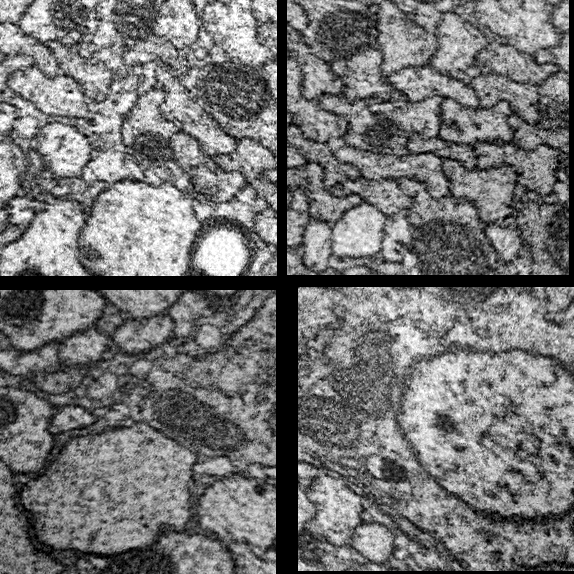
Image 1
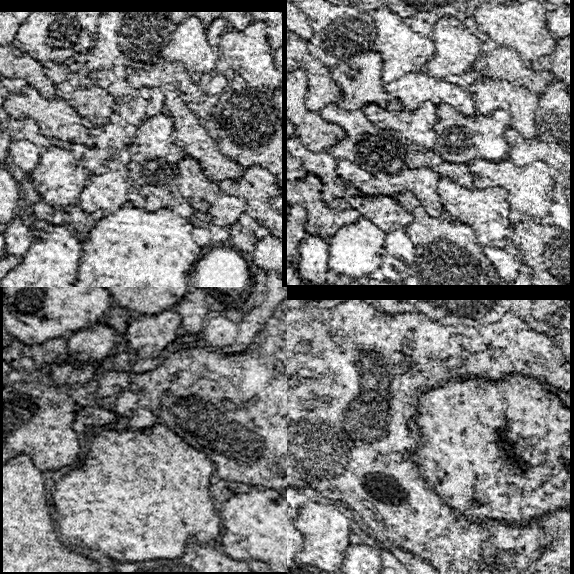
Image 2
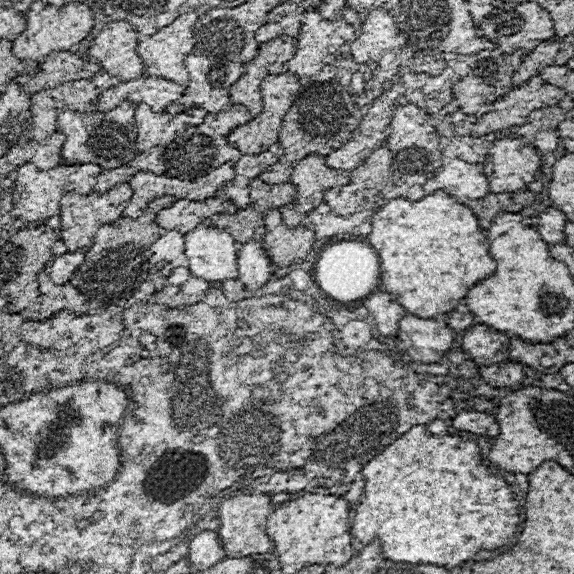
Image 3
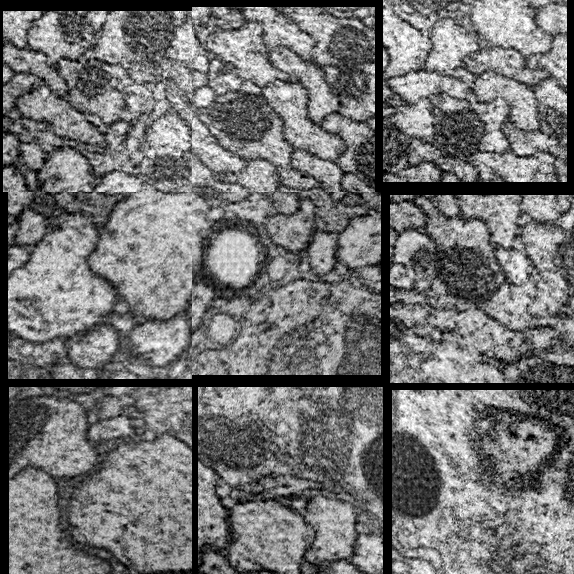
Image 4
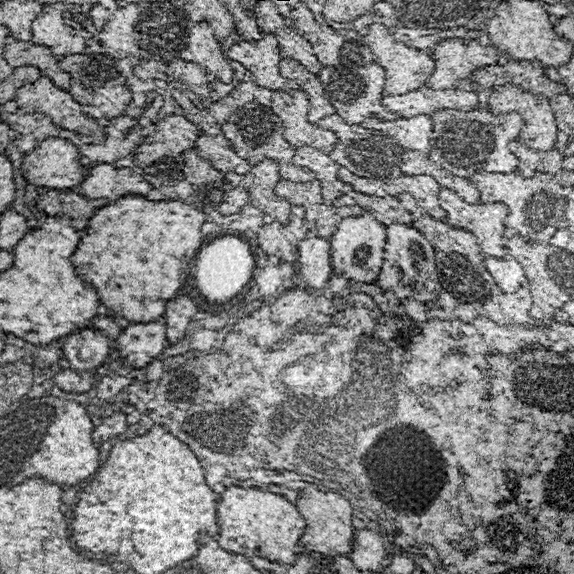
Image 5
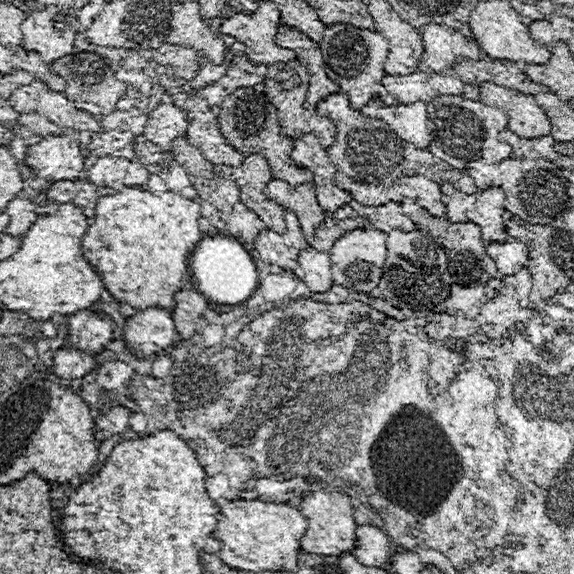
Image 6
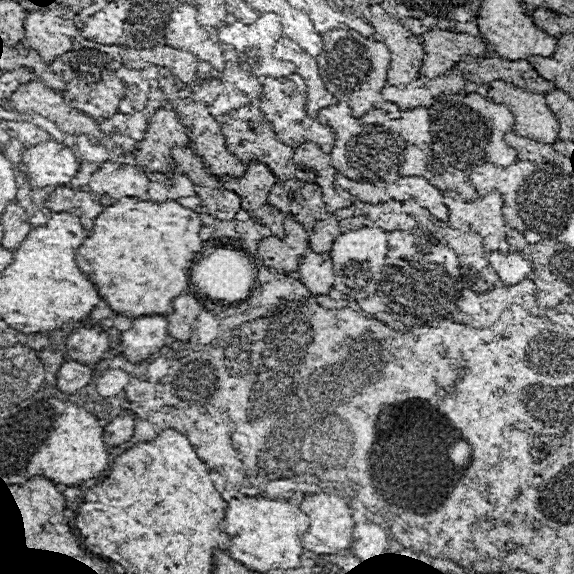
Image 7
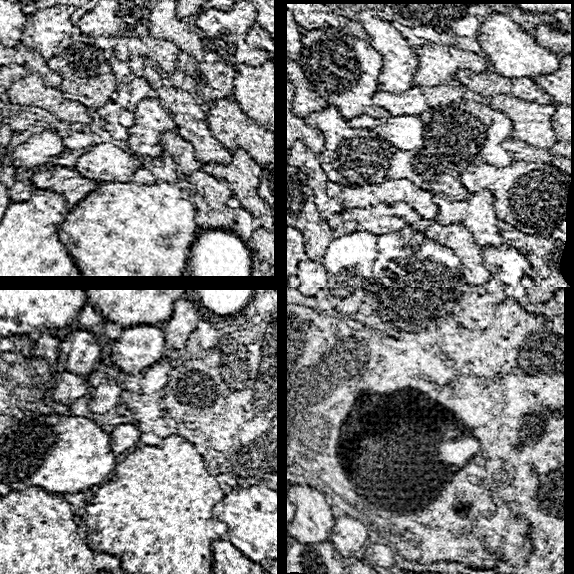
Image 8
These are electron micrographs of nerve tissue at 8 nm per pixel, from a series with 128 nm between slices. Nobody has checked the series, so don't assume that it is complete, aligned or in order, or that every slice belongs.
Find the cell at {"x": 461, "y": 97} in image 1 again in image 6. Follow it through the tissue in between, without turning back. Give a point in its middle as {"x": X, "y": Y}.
{"x": 421, "y": 86}

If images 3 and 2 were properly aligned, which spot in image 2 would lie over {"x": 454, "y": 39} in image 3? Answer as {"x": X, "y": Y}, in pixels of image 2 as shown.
{"x": 114, "y": 51}

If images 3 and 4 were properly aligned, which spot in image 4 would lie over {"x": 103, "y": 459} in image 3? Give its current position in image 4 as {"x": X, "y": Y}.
{"x": 470, "y": 464}

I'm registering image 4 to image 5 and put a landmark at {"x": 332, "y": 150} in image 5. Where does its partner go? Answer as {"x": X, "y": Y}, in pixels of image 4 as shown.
{"x": 336, "y": 156}

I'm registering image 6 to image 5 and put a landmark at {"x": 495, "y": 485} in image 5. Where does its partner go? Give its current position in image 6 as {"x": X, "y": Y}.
{"x": 501, "y": 492}

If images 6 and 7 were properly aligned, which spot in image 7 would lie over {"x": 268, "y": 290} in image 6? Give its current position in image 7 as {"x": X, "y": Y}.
{"x": 267, "y": 291}

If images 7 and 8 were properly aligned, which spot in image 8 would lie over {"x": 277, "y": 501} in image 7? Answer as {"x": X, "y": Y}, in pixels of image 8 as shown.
{"x": 267, "y": 493}

